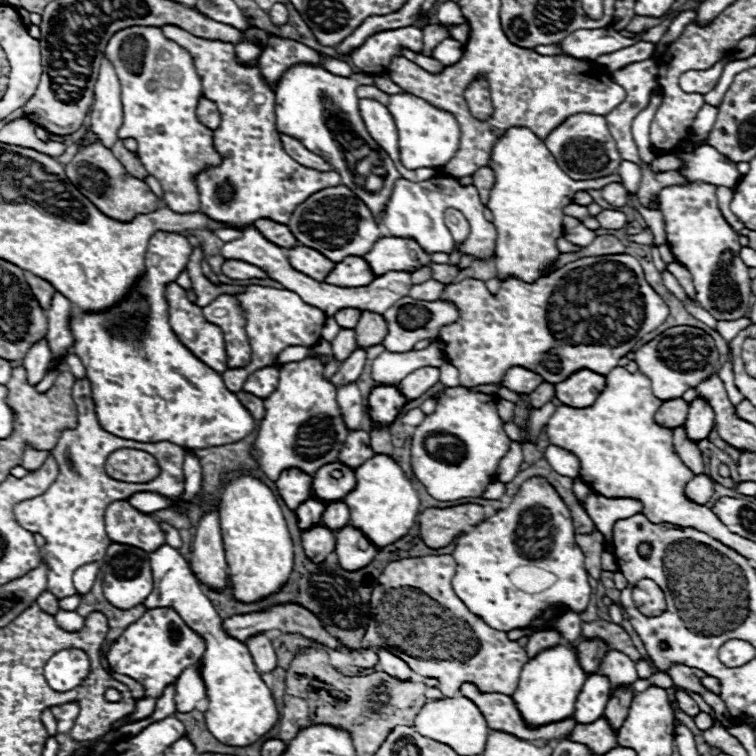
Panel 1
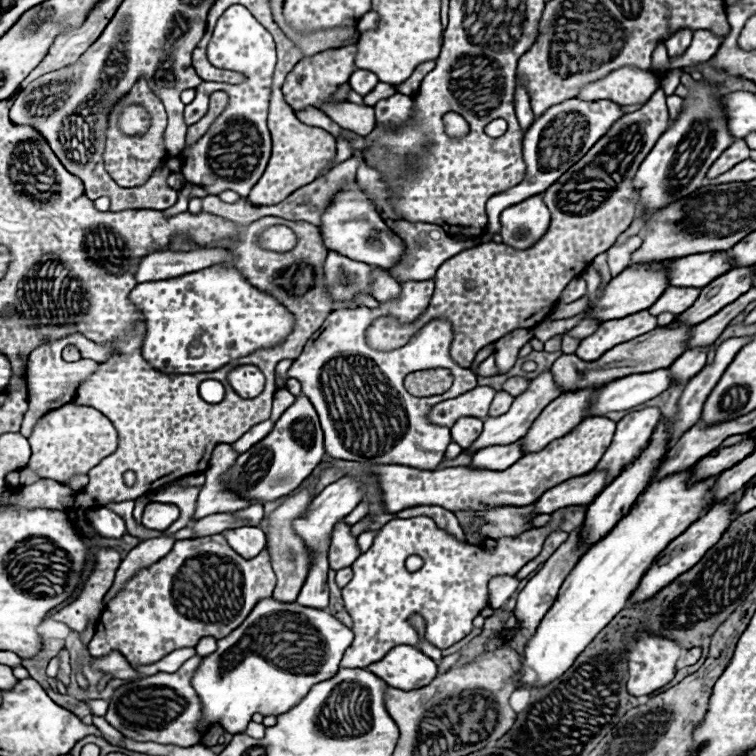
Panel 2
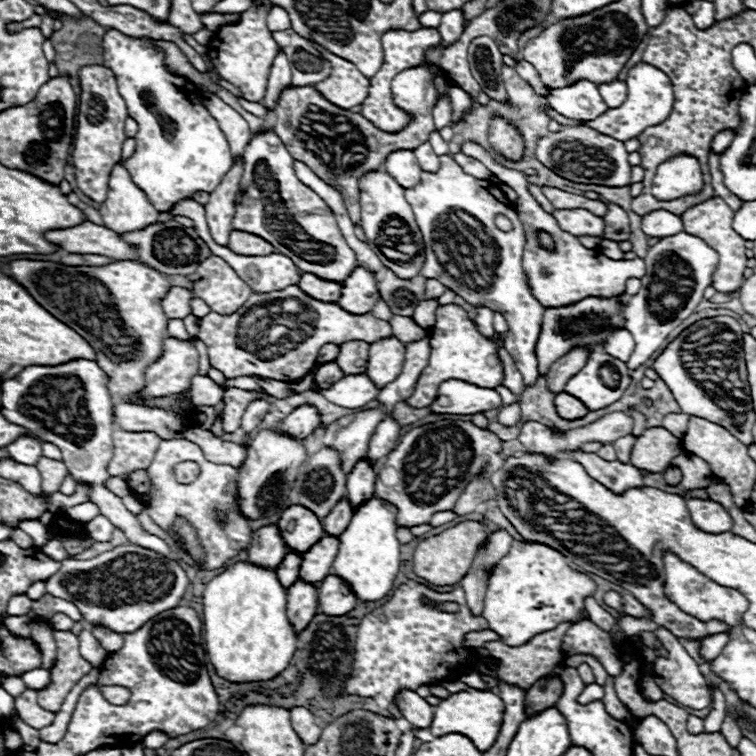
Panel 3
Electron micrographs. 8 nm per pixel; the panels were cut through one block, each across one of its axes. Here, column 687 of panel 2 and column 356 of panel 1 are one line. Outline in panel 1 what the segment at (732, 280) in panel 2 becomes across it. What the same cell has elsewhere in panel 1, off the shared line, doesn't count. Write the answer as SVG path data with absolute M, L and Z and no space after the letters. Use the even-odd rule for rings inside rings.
M344 308L344 310L340 310L334 316L334 320L338 322L338 326L346 328L346 330L352 330L358 324L358 318L360 318L360 312L354 310L354 308Z

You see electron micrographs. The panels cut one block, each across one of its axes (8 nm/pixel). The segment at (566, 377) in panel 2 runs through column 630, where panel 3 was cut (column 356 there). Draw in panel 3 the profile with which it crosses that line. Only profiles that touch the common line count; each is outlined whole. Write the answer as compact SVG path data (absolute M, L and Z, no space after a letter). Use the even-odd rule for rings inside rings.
M348 340L340 346L338 366L348 374L364 374L368 368L368 344L362 340Z

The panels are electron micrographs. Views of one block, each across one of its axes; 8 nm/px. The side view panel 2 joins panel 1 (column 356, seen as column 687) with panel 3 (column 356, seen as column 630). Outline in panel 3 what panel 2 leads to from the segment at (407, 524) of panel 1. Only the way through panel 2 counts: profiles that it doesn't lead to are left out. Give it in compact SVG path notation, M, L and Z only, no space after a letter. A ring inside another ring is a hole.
M370 498L356 508L346 532L342 532L332 574L342 576L342 580L354 588L358 600L380 600L392 590L400 568L400 542L396 538L396 530L396 508L380 498Z

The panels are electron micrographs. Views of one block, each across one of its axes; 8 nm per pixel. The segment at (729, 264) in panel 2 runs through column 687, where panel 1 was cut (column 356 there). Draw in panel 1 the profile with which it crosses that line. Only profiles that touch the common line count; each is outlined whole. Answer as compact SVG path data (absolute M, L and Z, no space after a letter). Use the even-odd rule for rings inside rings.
M348 256L346 260L338 262L332 272L326 276L326 284L332 286L342 286L342 288L352 288L352 286L366 286L374 280L376 276L372 274L370 266L366 264L364 258L360 256Z

